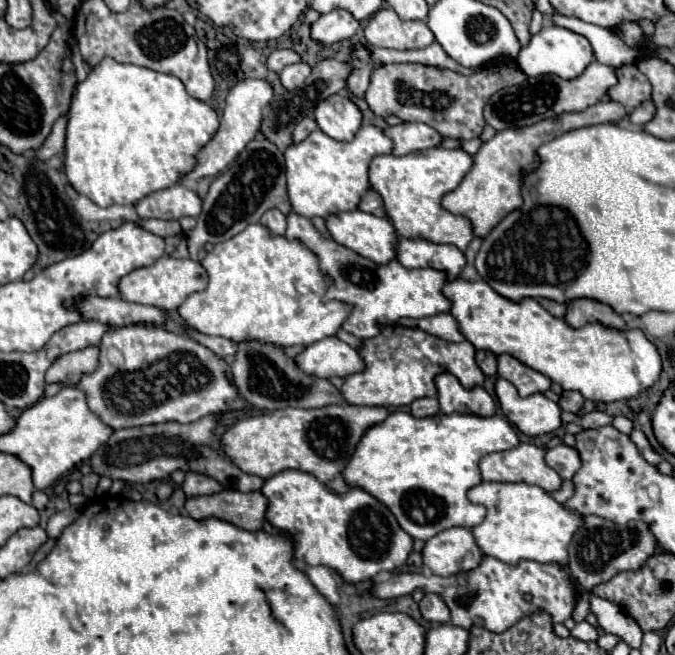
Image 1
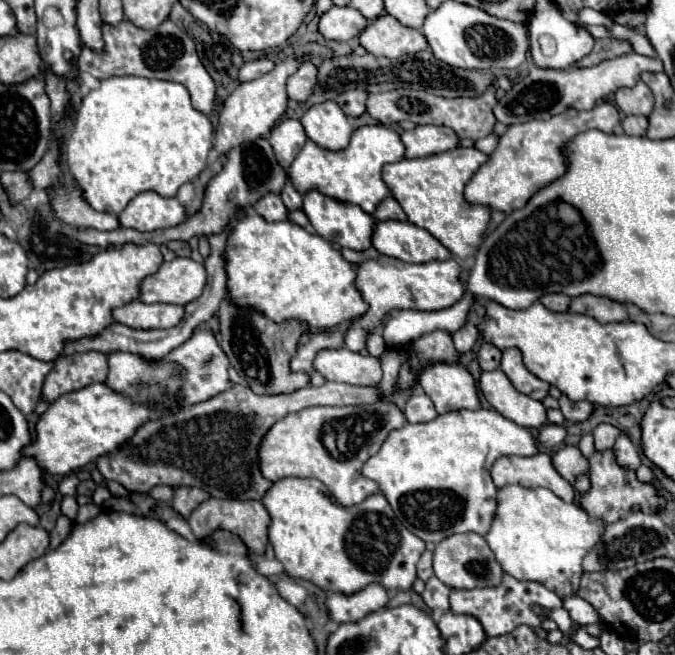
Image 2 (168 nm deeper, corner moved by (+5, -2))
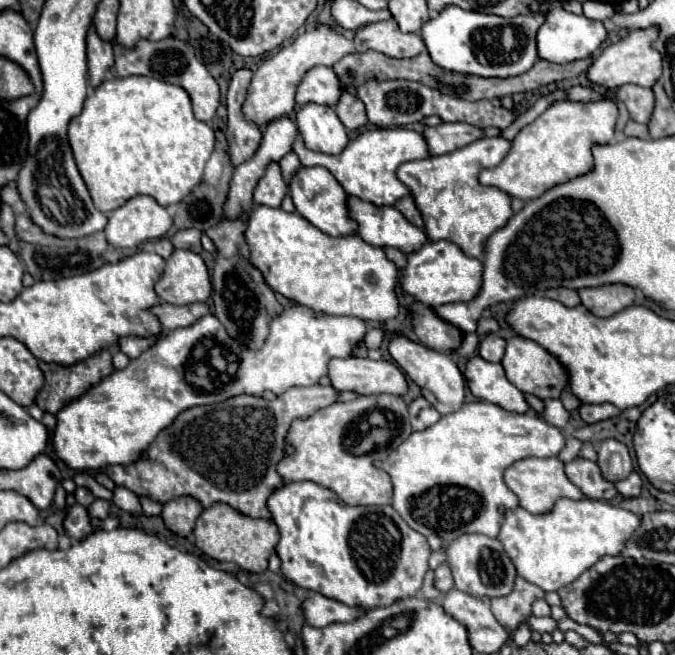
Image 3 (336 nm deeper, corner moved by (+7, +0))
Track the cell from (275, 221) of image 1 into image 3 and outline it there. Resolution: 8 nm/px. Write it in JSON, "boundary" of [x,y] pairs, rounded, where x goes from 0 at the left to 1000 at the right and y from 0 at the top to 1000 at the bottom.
{"boundary":[[[399,250],[393,269],[384,275],[375,293],[375,308],[401,315],[401,318],[413,318],[422,296],[425,296],[425,281],[416,272],[413,250]]]}

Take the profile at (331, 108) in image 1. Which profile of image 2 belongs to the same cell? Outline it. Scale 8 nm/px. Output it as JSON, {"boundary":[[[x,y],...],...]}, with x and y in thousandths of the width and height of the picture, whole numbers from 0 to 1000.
{"boundary":[[[479,156],[461,162],[449,177],[446,189],[458,214],[481,229],[508,229],[520,211],[520,189],[499,156]]]}

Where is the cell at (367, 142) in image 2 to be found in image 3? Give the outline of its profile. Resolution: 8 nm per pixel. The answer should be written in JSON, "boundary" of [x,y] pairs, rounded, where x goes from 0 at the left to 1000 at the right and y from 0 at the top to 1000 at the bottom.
{"boundary":[[[550,195],[550,198],[532,202],[532,208],[520,214],[502,238],[487,238],[487,235],[473,235],[473,232],[458,229],[446,208],[440,208],[434,220],[434,232],[443,238],[446,253],[484,256],[508,284],[514,299],[544,305],[556,315],[582,315],[591,302],[606,296],[606,287],[588,275],[585,260],[597,247],[630,241],[633,220],[627,220],[627,208],[621,202],[606,198],[606,195]]]}

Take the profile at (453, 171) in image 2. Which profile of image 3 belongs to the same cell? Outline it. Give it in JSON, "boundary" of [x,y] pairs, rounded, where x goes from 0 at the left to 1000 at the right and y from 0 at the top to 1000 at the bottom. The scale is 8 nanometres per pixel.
{"boundary":[[[716,211],[704,214],[668,235],[636,238],[627,244],[609,244],[591,253],[588,272],[609,290],[618,321],[627,330],[630,354],[636,366],[662,366],[683,379],[695,394],[716,391],[716,369],[760,330],[757,299],[713,284],[707,269],[716,256],[736,253],[754,232],[757,217],[748,211]]]}

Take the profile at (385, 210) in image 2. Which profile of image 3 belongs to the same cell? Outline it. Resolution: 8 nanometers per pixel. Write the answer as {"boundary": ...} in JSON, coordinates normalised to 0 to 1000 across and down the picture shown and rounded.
{"boundary":[[[600,299],[600,302],[588,305],[588,308],[585,308],[585,318],[588,318],[588,321],[591,321],[591,324],[594,324],[594,327],[609,339],[609,342],[627,348],[627,333],[624,333],[621,321],[615,318],[615,308],[612,308],[609,299]]]}

